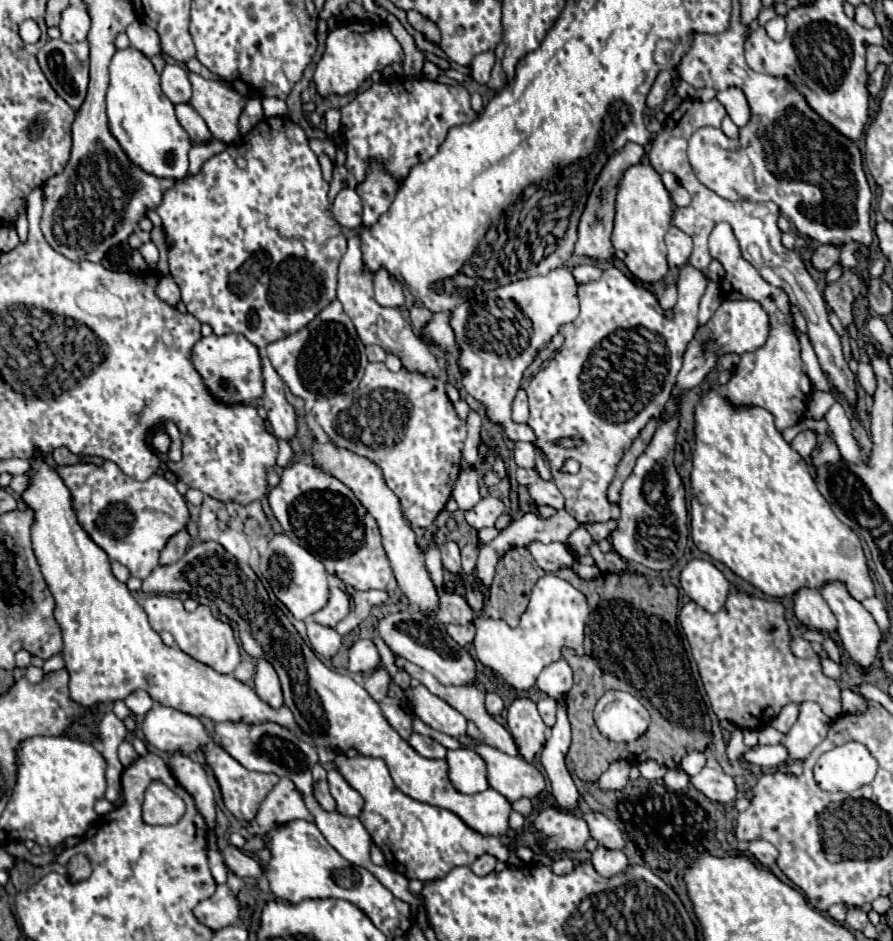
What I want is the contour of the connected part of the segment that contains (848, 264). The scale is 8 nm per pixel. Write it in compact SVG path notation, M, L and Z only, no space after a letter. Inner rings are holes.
M844 245L844 247L842 247L840 263L842 263L846 269L856 269L856 267L860 265L860 261L858 261L858 257L856 257L856 249L858 249L858 245Z

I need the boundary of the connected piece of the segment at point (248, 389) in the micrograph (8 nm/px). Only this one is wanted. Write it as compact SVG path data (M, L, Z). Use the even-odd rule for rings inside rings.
M210 335L206 339L200 339L194 347L192 347L192 365L194 369L200 373L208 393L224 403L224 405L256 405L256 401L262 397L262 369L260 369L260 355L258 349L246 341L246 337L242 335Z

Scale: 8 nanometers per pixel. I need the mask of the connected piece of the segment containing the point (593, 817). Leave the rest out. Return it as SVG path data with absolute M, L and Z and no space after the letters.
M588 811L588 813L582 813L582 819L588 823L592 839L596 839L600 845L604 845L608 849L622 849L624 847L624 839L622 839L620 829L610 819L606 819L602 813Z

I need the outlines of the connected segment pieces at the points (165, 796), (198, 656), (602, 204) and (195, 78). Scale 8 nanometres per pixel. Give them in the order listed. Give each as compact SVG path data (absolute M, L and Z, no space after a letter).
M150 783L144 797L144 821L150 825L172 825L184 813L184 801L164 783Z
M150 595L144 601L144 611L146 611L148 619L150 619L152 629L172 633L178 647L184 653L188 653L192 659L212 667L214 671L218 671L222 675L230 675L238 667L240 651L238 651L238 645L234 641L232 627L228 623L222 623L222 621L214 619L214 615L210 613L208 607L200 605L194 613L186 613L180 599L166 597L166 595Z
M626 145L626 149L622 149L622 153L618 153L618 157L610 157L610 161L606 163L606 169L598 175L598 181L588 197L586 209L582 213L582 221L578 225L578 241L574 247L574 255L588 255L594 259L608 259L614 255L614 247L610 243L610 233L614 227L614 193L616 193L616 185L618 185L618 177L622 177L622 173L634 165L640 163L644 157L644 147L642 145Z
M188 73L188 77L192 83L190 105L206 121L212 137L232 143L238 137L238 117L246 99L222 81L208 81L196 73Z

